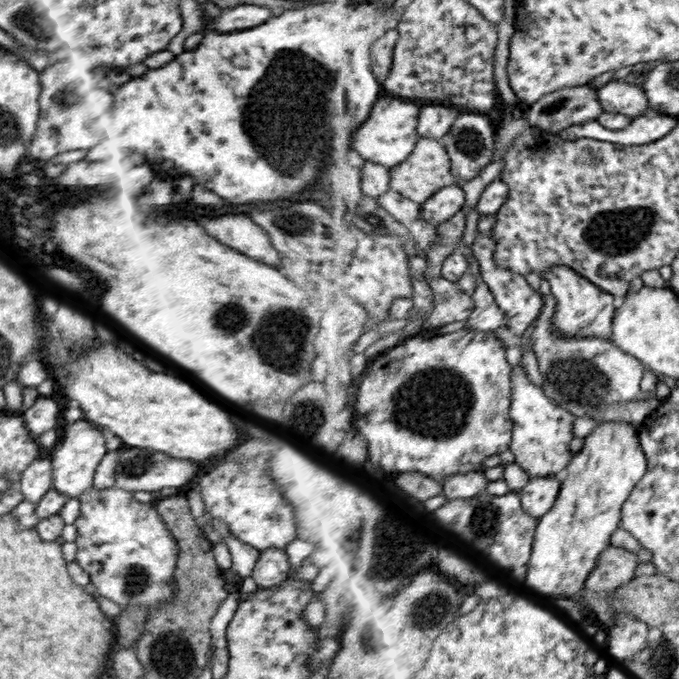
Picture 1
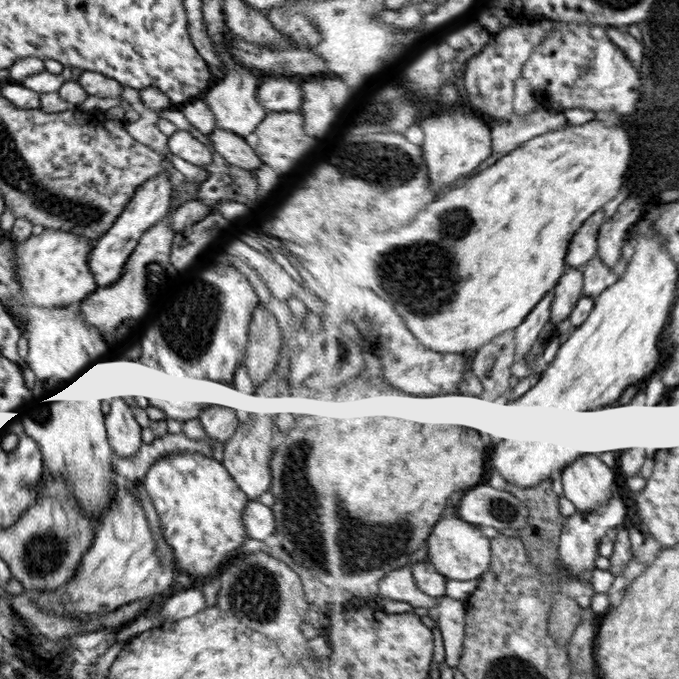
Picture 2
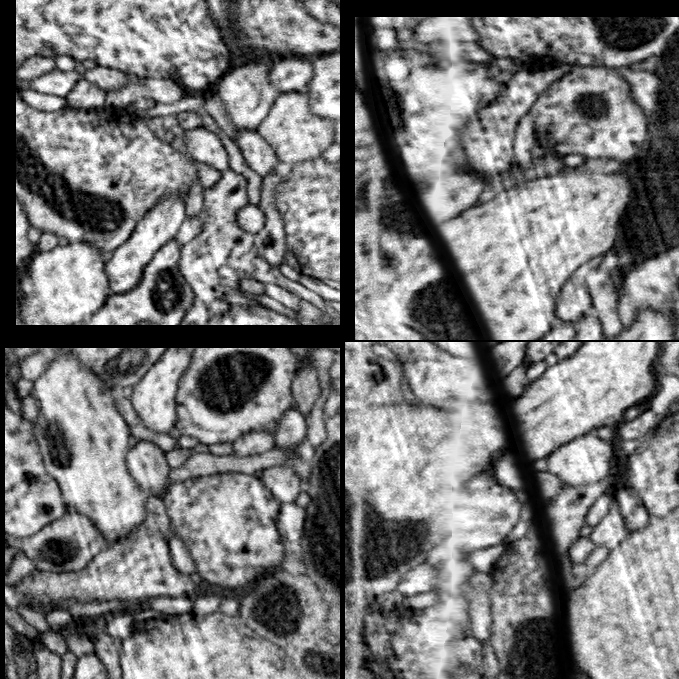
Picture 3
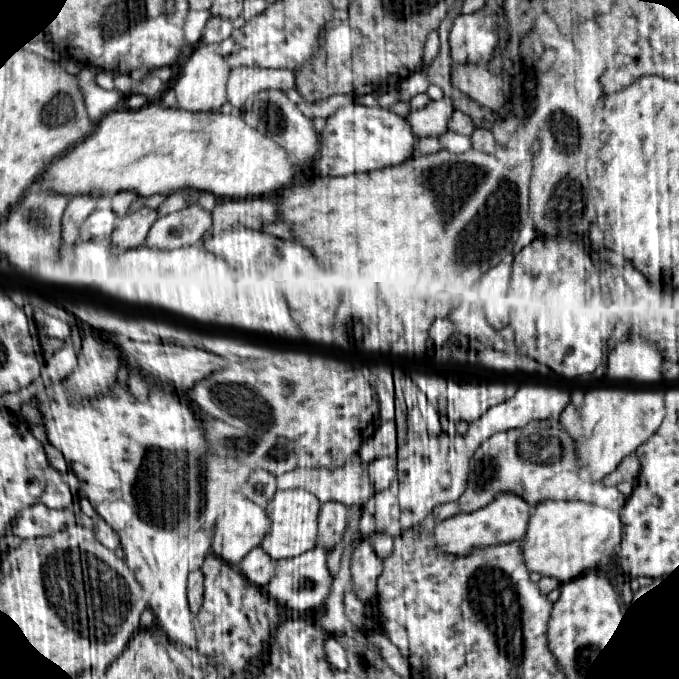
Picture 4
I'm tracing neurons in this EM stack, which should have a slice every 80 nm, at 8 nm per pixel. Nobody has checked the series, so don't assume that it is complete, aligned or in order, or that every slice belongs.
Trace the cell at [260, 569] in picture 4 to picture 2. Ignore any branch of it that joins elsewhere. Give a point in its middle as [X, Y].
[279, 94]

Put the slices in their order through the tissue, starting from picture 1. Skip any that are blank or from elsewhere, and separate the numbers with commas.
1, 4, 3, 2

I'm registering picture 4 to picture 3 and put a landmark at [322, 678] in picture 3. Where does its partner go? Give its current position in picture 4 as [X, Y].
[574, 123]

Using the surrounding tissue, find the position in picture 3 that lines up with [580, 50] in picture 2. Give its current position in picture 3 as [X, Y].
[588, 89]

